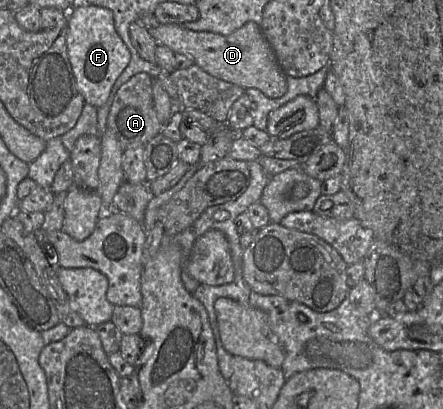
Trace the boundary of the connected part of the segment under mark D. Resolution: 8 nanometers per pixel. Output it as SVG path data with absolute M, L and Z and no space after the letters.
M253 21L245 23L229 35L189 30L173 23L161 24L148 31L158 45L169 47L175 54L189 56L194 64L217 79L244 89L256 88L272 99L280 98L287 92L287 75L279 65L260 25Z

